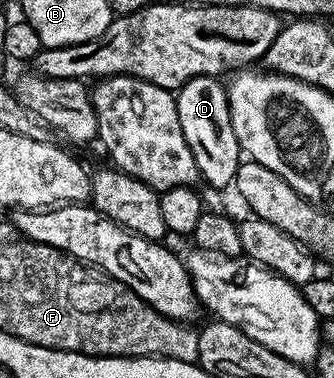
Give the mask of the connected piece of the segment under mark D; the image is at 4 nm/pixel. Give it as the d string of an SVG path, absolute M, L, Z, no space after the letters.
M212 75L195 77L175 95L179 125L183 129L183 137L187 137L187 145L191 145L198 176L213 187L225 187L228 183L230 186L236 180L237 168L243 162L243 152L231 125L229 93L226 84L221 82L220 78Z

